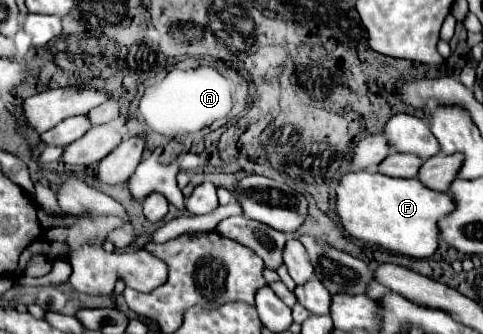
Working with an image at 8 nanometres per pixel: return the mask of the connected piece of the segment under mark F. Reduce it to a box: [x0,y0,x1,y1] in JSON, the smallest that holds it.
[337,170,455,258]

